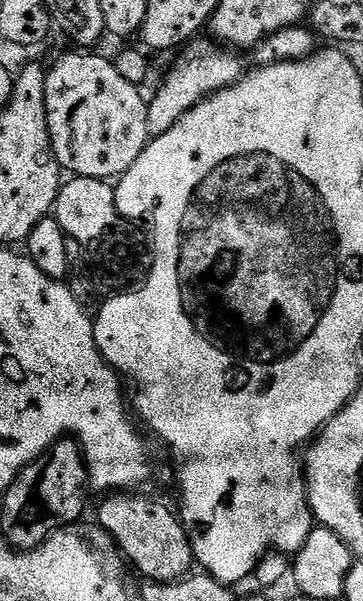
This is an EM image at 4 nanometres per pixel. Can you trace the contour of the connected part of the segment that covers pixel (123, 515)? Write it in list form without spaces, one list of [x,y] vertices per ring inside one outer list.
[[[112,491],[100,505],[100,518],[98,524],[109,537],[112,538],[117,550],[122,554],[123,560],[129,566],[132,565],[141,573],[148,577],[149,582],[153,581],[183,581],[194,569],[194,558],[192,555],[192,544],[184,530],[184,524],[180,522],[179,516],[172,513],[160,501],[155,501],[152,497],[143,497],[140,491]]]

